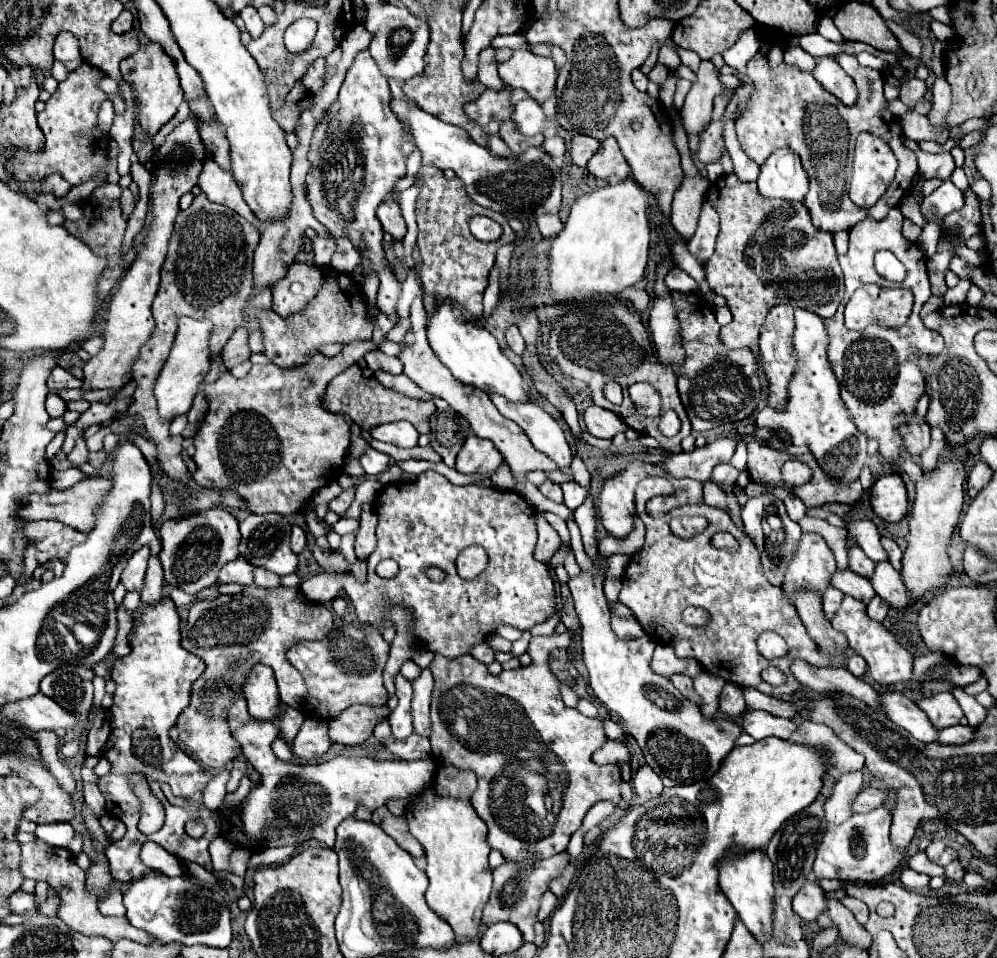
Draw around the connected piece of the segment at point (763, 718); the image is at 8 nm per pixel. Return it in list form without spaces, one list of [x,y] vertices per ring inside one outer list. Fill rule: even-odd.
[[[747,710],[743,712],[743,730],[751,734],[755,740],[763,740],[767,736],[777,736],[777,738],[789,738],[791,732],[795,730],[795,724],[787,718],[771,716],[763,710]]]

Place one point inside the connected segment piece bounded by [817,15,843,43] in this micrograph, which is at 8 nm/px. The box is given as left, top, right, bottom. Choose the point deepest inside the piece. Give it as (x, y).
(827, 29)

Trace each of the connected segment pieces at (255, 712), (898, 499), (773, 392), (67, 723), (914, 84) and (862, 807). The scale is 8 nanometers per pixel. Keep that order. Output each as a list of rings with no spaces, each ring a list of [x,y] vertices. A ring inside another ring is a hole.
[[[255,664],[243,682],[243,696],[249,714],[257,720],[273,720],[279,714],[279,692],[273,670],[265,664]]]
[[[897,472],[883,474],[871,488],[871,506],[887,522],[899,522],[907,514],[907,490]]]
[[[775,306],[771,308],[759,336],[759,348],[761,348],[761,358],[763,358],[763,368],[769,378],[769,406],[775,410],[783,410],[787,406],[787,386],[791,380],[791,374],[795,370],[795,354],[791,346],[791,332],[795,328],[793,320],[793,308],[791,306]]]
[[[37,694],[33,698],[23,698],[19,702],[9,702],[1,708],[1,716],[19,724],[27,730],[53,730],[53,728],[75,728],[77,718],[67,714],[59,704],[55,704],[45,694]]]
[[[913,78],[913,80],[907,80],[901,84],[901,102],[905,102],[907,106],[913,106],[917,100],[921,100],[927,92],[927,84],[925,80],[919,80],[919,78]]]
[[[863,788],[857,796],[855,796],[855,800],[853,800],[853,804],[851,804],[851,810],[853,812],[867,812],[867,810],[873,810],[873,808],[877,808],[877,806],[881,806],[883,802],[885,802],[885,792],[883,790],[875,790],[875,788]]]

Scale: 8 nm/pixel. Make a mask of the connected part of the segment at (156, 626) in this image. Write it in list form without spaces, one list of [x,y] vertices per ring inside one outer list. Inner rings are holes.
[[[161,596],[159,602],[149,604],[139,616],[137,628],[129,638],[131,654],[119,658],[111,670],[111,678],[117,684],[115,702],[109,708],[113,732],[103,748],[103,756],[111,762],[111,772],[99,780],[99,790],[105,796],[107,814],[115,814],[115,818],[119,818],[127,826],[125,836],[109,846],[111,874],[113,878],[123,882],[131,882],[149,874],[151,868],[143,866],[143,862],[139,860],[139,850],[145,840],[161,844],[167,852],[175,854],[181,860],[197,862],[203,868],[211,870],[211,856],[207,852],[207,846],[213,838],[219,836],[219,814],[207,810],[201,800],[201,792],[213,776],[193,758],[189,758],[181,748],[177,748],[173,740],[169,740],[169,728],[177,722],[181,710],[191,704],[191,686],[197,678],[201,678],[205,670],[205,662],[199,656],[183,650],[179,622],[181,618],[177,614],[177,606],[169,596]],[[129,772],[143,772],[153,794],[165,806],[165,824],[159,832],[151,836],[141,834],[137,828],[139,800],[133,796],[127,784]],[[163,784],[169,784],[175,796],[191,798],[193,804],[189,808],[169,804],[161,790]],[[187,820],[201,820],[205,824],[205,834],[201,838],[191,838],[185,832]]]

